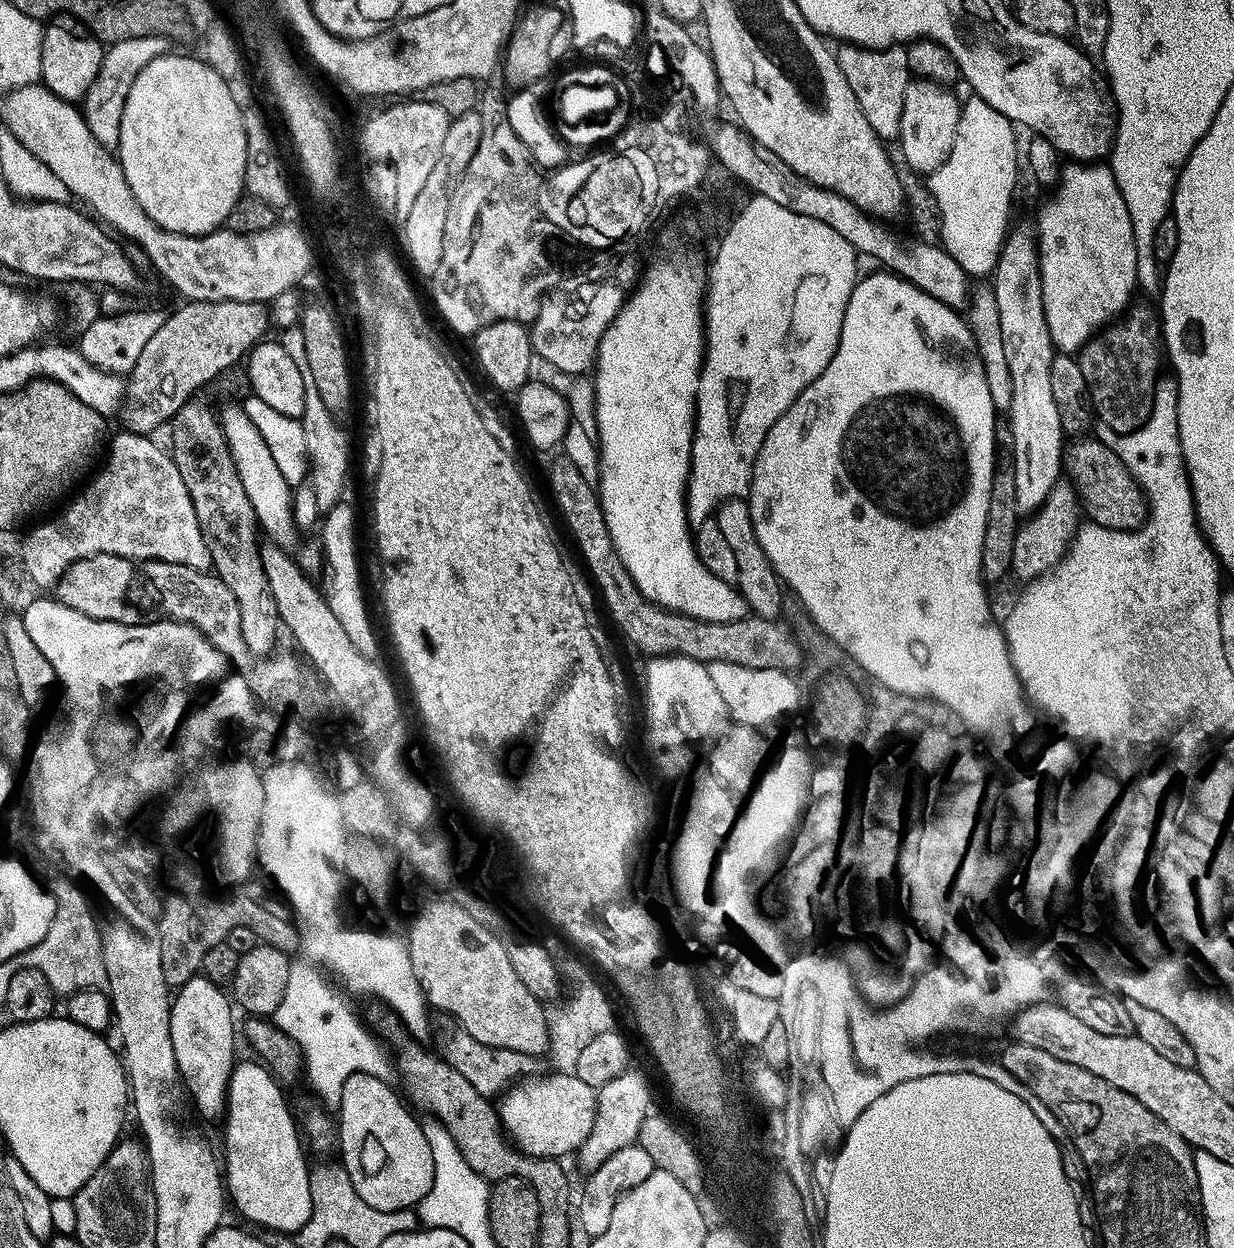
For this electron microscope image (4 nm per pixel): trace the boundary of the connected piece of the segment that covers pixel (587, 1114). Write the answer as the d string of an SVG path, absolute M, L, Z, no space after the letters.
M553 1071L537 1080L524 1078L503 1093L498 1115L511 1143L528 1156L559 1158L575 1153L586 1140L596 1117L596 1089L576 1075Z

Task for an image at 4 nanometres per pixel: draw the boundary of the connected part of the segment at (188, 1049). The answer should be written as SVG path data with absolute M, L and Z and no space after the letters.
M203 974L190 977L180 988L175 989L170 1000L170 1042L174 1046L176 1071L179 1079L184 1080L196 1108L208 1120L218 1121L225 1115L225 1102L228 1099L228 1081L232 1078L234 1059L232 1051L236 1044L232 1041L232 1008L233 1001L221 985L207 980Z

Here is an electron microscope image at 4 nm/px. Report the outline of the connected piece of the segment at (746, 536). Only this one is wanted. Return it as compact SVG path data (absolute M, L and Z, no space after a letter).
M733 498L724 501L716 509L714 519L719 530L722 530L727 545L731 547L731 552L735 555L735 564L738 565L735 587L743 596L749 609L758 616L779 617L781 615L780 607L784 604L785 596L782 591L782 581L772 568L772 563L766 558L766 550L762 550L762 546L758 546L758 538L754 534L754 522L750 518L747 499Z

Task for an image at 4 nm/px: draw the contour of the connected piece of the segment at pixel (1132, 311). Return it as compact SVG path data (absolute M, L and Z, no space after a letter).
M1133 303L1115 322L1109 323L1107 327L1097 332L1078 353L1078 359L1082 366L1082 378L1086 378L1088 383L1088 398L1094 409L1095 419L1103 427L1114 430L1118 436L1124 436L1127 432L1137 432L1148 421L1152 413L1156 382L1161 375L1161 321L1153 309L1151 312L1146 305L1135 304Z

